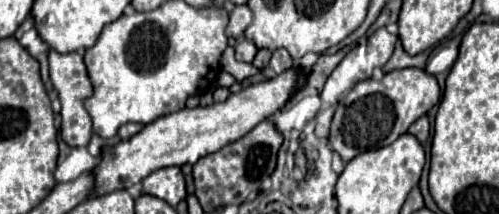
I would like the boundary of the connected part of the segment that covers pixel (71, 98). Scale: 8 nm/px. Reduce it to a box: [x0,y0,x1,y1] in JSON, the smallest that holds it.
[49,50,93,148]

